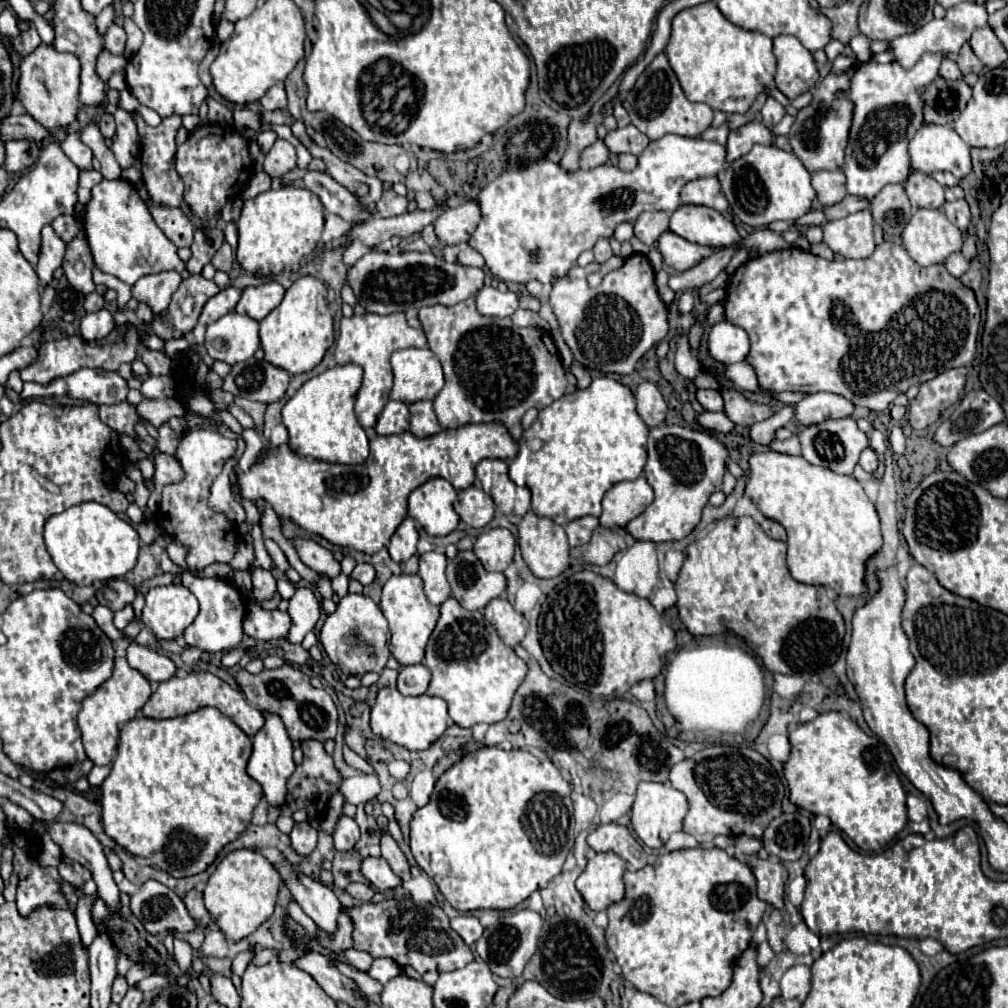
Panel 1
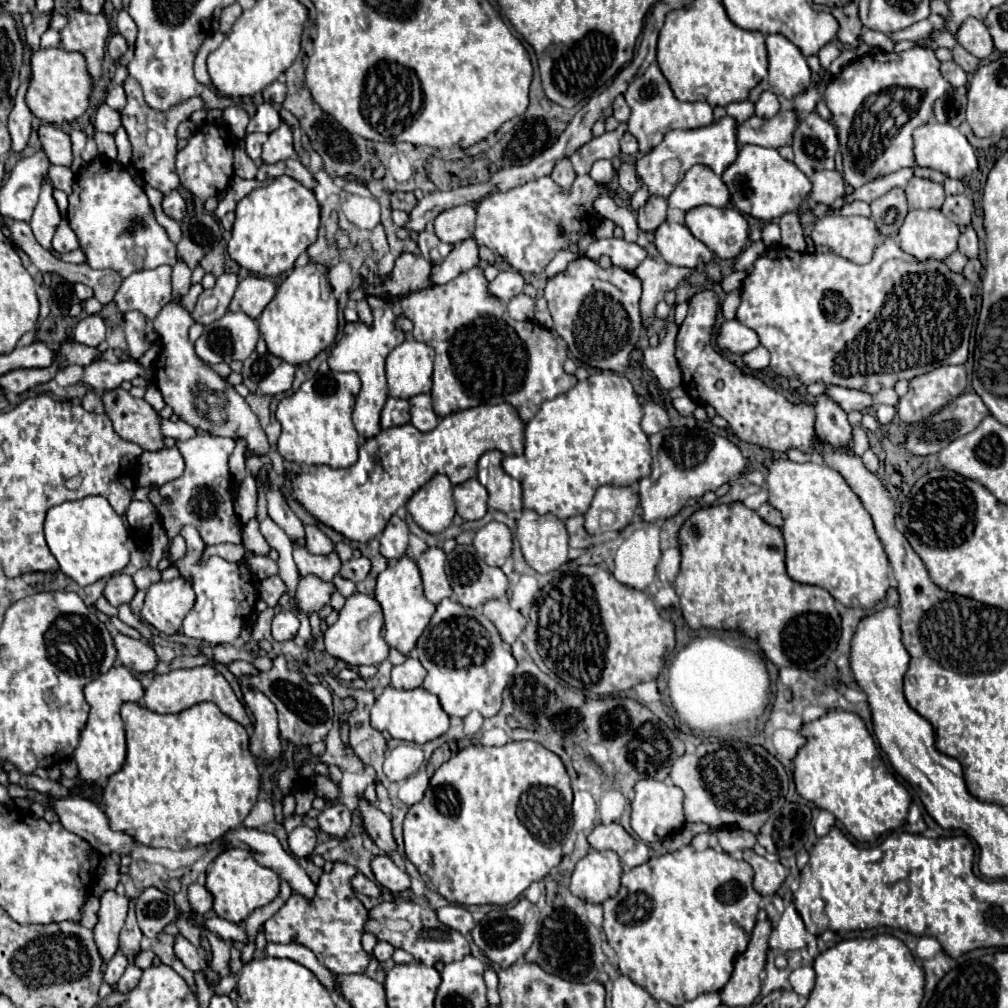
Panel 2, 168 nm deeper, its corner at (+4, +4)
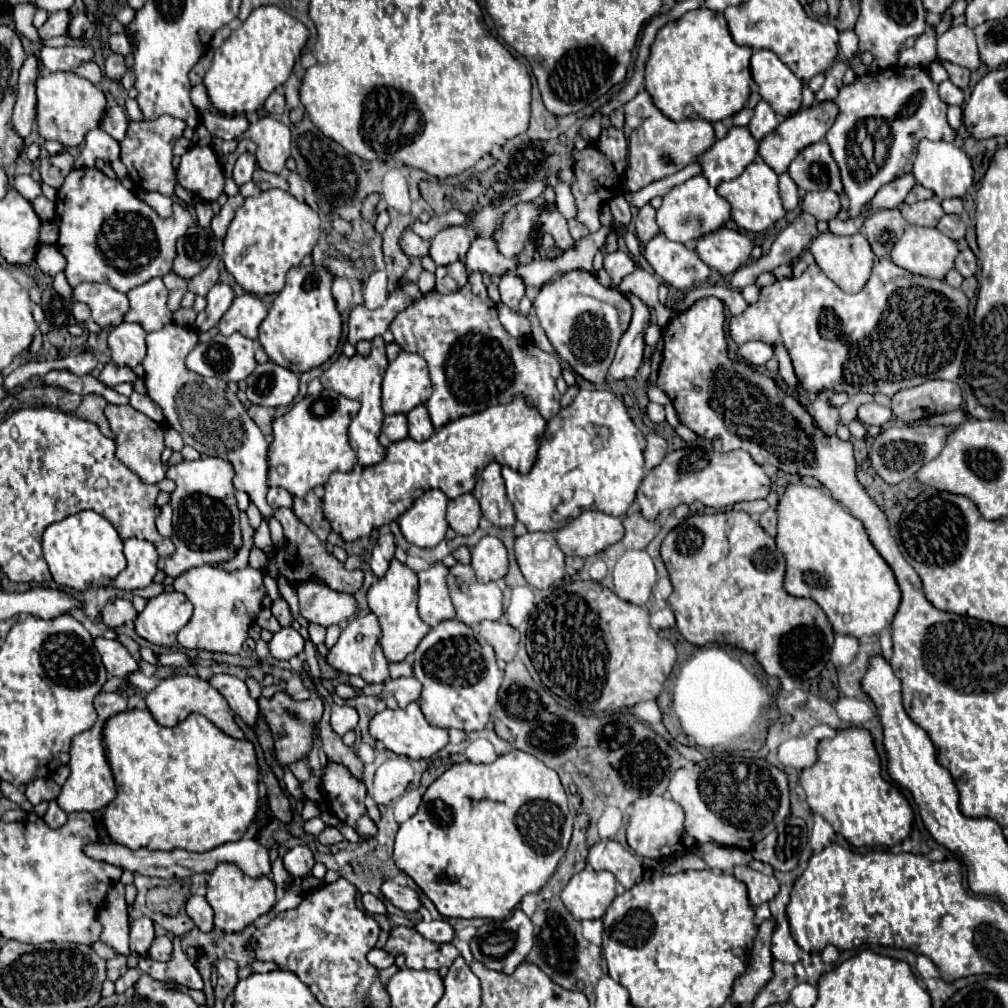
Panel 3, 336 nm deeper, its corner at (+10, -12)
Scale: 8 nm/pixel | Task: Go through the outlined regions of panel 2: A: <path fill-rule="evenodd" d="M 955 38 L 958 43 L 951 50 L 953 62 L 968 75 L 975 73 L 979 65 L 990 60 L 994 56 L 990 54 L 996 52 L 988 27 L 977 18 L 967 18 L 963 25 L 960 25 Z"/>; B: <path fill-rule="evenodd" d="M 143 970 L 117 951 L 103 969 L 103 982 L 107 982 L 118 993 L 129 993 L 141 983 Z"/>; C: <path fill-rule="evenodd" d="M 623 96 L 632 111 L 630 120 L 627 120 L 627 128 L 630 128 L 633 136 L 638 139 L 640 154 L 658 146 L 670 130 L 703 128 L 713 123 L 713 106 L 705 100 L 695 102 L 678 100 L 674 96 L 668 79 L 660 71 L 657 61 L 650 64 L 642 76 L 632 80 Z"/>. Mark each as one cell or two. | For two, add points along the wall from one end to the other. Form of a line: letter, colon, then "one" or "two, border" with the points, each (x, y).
A: two, border (958, 43), (970, 52), (981, 62)
B: two, border (131, 963), (125, 968), (114, 984), (114, 987)
C: one

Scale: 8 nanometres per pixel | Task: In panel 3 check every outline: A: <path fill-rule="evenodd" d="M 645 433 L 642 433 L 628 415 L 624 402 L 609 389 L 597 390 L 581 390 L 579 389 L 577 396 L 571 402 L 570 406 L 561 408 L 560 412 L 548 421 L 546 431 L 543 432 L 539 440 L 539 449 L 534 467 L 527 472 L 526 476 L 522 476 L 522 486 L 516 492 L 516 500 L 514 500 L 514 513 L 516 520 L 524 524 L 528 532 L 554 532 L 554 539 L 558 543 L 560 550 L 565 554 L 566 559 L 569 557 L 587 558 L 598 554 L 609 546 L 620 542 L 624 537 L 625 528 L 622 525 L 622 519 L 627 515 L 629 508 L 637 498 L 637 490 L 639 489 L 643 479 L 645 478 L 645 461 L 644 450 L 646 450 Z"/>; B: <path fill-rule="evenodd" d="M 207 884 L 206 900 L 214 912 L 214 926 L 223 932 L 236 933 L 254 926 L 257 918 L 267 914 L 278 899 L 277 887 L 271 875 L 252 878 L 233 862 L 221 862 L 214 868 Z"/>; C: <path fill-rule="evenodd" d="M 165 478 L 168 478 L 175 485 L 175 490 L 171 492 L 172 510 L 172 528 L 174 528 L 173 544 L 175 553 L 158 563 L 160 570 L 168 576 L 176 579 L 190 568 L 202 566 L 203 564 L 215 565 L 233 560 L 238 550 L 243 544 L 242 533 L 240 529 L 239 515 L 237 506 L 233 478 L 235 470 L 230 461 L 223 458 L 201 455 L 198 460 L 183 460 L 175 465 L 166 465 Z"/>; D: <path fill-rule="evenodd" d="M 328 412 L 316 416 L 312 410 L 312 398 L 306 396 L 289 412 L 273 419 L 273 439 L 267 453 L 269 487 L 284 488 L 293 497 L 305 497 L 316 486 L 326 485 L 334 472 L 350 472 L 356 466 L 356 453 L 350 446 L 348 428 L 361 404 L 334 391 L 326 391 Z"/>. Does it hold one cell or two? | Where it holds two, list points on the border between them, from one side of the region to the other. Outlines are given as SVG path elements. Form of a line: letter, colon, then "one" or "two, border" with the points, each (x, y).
A: two, border (622, 517), (595, 509), (585, 509), (553, 531)
B: one
C: one
D: one

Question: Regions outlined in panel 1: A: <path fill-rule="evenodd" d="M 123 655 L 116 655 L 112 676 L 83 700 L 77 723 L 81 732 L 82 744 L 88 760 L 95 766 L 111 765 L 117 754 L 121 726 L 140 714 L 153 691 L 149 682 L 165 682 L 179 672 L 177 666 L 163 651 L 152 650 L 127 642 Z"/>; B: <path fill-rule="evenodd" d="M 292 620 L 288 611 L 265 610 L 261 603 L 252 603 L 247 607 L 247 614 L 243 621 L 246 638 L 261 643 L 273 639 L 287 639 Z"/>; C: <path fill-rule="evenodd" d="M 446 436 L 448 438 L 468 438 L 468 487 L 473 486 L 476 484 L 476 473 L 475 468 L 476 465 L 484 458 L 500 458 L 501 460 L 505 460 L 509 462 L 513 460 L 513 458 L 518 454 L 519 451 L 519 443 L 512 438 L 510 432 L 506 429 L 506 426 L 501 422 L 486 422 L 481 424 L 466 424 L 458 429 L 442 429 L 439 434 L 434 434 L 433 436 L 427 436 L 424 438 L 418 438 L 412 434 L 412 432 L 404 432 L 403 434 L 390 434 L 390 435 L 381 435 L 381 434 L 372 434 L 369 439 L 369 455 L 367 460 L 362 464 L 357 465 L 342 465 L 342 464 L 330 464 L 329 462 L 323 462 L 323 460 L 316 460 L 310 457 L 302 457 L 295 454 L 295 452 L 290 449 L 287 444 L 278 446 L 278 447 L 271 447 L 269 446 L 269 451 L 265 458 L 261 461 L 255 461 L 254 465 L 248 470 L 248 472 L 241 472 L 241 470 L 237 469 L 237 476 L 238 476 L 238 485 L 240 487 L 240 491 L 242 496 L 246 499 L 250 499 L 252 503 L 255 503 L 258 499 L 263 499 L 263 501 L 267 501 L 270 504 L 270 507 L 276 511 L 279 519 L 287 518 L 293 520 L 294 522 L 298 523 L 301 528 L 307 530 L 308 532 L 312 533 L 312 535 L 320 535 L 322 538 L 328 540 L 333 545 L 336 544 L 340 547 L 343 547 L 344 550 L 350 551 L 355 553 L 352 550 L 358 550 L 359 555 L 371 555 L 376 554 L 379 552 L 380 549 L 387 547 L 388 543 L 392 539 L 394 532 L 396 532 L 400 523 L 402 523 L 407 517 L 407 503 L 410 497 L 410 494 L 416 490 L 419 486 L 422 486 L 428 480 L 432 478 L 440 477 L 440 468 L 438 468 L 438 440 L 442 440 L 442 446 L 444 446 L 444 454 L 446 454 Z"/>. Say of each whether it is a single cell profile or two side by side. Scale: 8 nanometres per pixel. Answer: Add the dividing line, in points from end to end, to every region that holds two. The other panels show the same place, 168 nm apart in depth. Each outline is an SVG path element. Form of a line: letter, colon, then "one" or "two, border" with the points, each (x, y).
A: two, border (123, 655), (126, 661), (149, 681)
B: one
C: one

